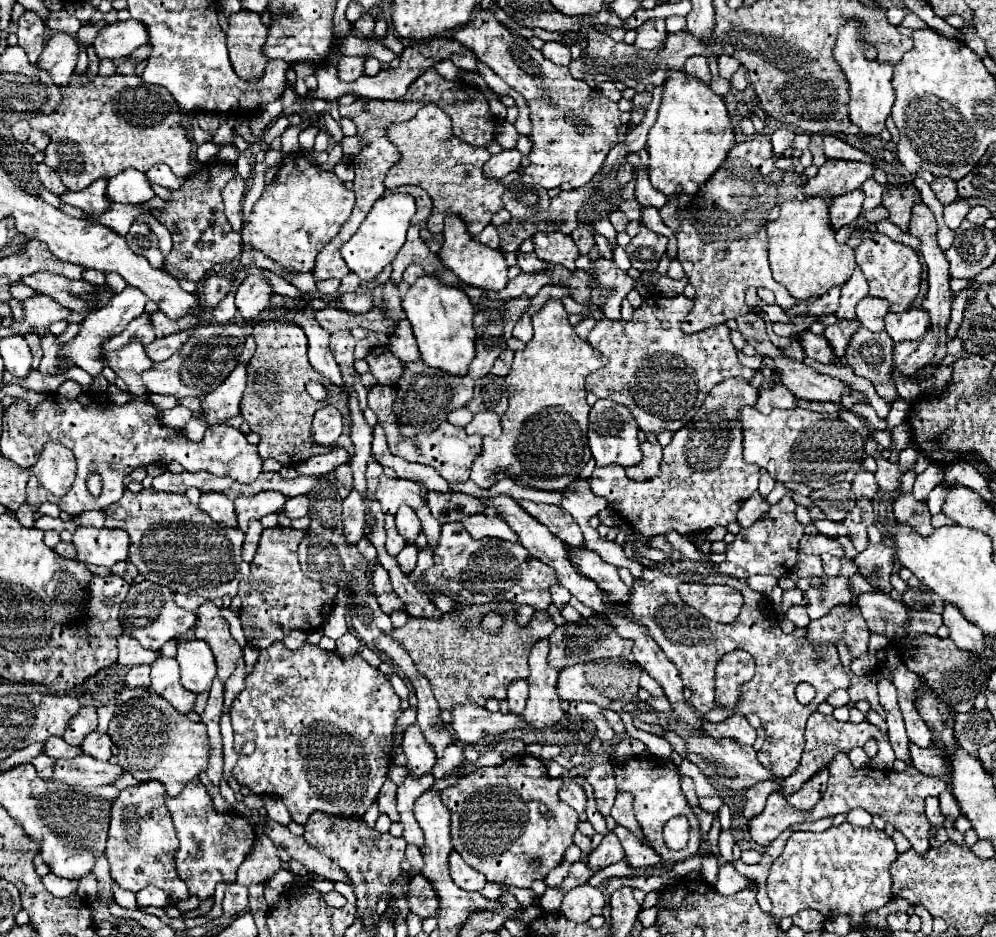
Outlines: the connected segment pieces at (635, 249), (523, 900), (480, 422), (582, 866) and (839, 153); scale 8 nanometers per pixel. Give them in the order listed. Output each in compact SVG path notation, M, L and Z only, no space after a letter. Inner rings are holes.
M642 224L640 232L632 238L632 242L624 250L632 262L632 268L646 272L658 266L660 256L666 252L666 244L668 244L666 236L654 234Z
M508 886L506 890L520 902L520 906L532 906L532 898L536 896L534 890L518 890L518 888L512 888L512 886Z
M482 412L474 414L474 420L466 426L466 434L480 434L480 436L492 436L498 438L502 434L500 416L494 412Z
M580 860L580 862L576 862L576 864L572 866L570 874L568 874L566 880L560 884L560 888L562 888L562 892L566 892L566 890L570 890L570 888L574 888L574 886L580 886L582 882L588 882L588 878L594 876L594 874L596 874L596 870L588 868L588 864L586 864L584 860Z
M826 134L826 136L824 136L824 152L826 152L826 158L860 160L860 162L868 162L868 164L872 162L872 158L870 158L866 152L850 146L848 142L840 140L840 138L834 136L834 134Z

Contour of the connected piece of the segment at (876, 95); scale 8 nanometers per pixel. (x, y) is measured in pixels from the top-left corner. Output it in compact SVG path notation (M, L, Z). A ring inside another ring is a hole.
M856 18L846 20L846 24L838 30L838 40L834 46L834 60L836 64L842 68L848 86L850 86L850 118L852 122L864 132L864 134L880 134L882 130L886 130L886 118L890 114L890 108L894 104L894 90L892 90L892 66L888 62L878 62L868 60L864 56L868 42L862 40L860 32L862 32L864 24Z

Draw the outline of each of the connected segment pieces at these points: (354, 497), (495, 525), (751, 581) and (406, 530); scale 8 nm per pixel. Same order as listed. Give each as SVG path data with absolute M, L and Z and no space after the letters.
M350 492L350 496L344 500L342 518L346 538L352 544L356 544L364 536L364 522L366 522L366 504L360 492Z
M474 514L474 516L466 516L462 520L462 524L466 526L466 530L472 534L472 538L500 538L500 540L508 540L508 542L518 542L518 536L514 536L514 530L508 528L506 520L502 520L502 516L484 516L484 514Z
M755 575L747 579L747 584L764 595L769 595L777 585L777 578L770 575Z
M402 506L396 512L396 526L398 526L398 532L408 542L414 542L420 536L420 532L422 532L422 526L420 526L420 520L418 520L416 512L412 508L406 508L406 506Z

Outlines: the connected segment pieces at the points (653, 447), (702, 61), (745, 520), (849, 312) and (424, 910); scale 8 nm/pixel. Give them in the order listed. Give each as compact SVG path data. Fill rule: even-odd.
M644 442L644 444L640 444L640 450L644 454L642 462L625 468L627 476L636 482L644 482L644 480L650 480L652 476L656 476L660 462L662 462L662 446L658 442L656 444Z
M690 56L690 58L686 60L686 64L684 64L684 72L686 72L688 76L698 78L698 80L704 82L704 84L710 84L710 80L712 80L710 70L708 70L708 60L706 60L706 56Z
M754 492L748 502L738 511L738 523L743 528L748 528L753 522L760 519L762 514L766 514L770 510L770 504L766 502L766 498L760 492Z
M856 268L850 276L850 280L846 284L842 284L842 296L840 296L840 308L836 310L838 318L844 318L844 320L854 320L856 314L854 314L854 308L856 304L868 296L868 282L862 274L860 268Z
M416 874L412 880L410 892L408 892L408 906L410 912L418 914L422 920L428 916L436 916L438 912L438 894L434 892L434 886L430 884L430 880L426 880L422 874Z

